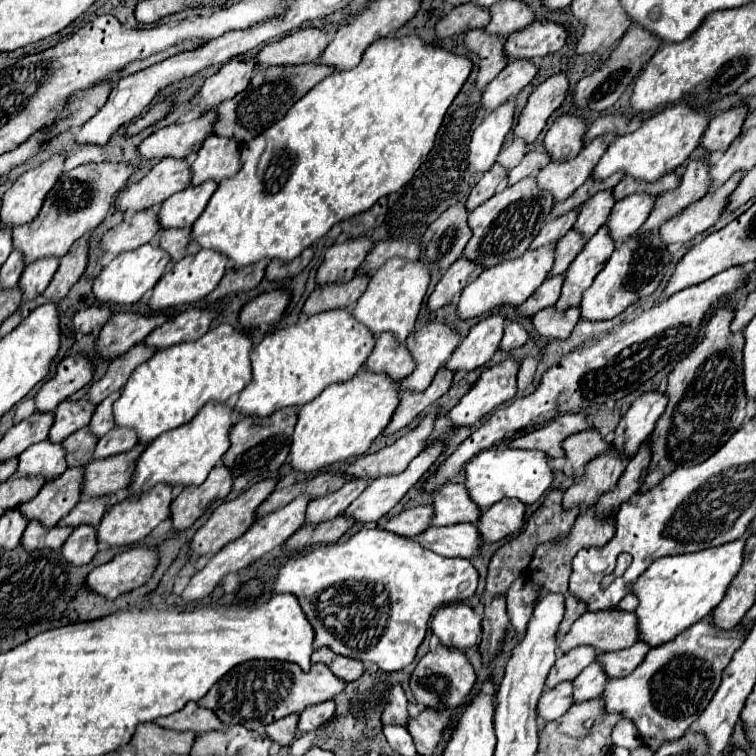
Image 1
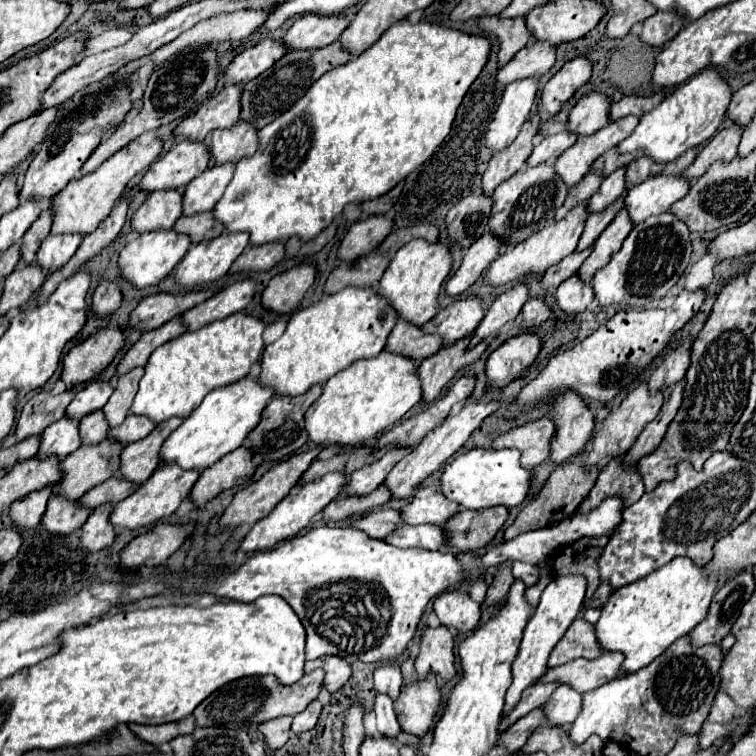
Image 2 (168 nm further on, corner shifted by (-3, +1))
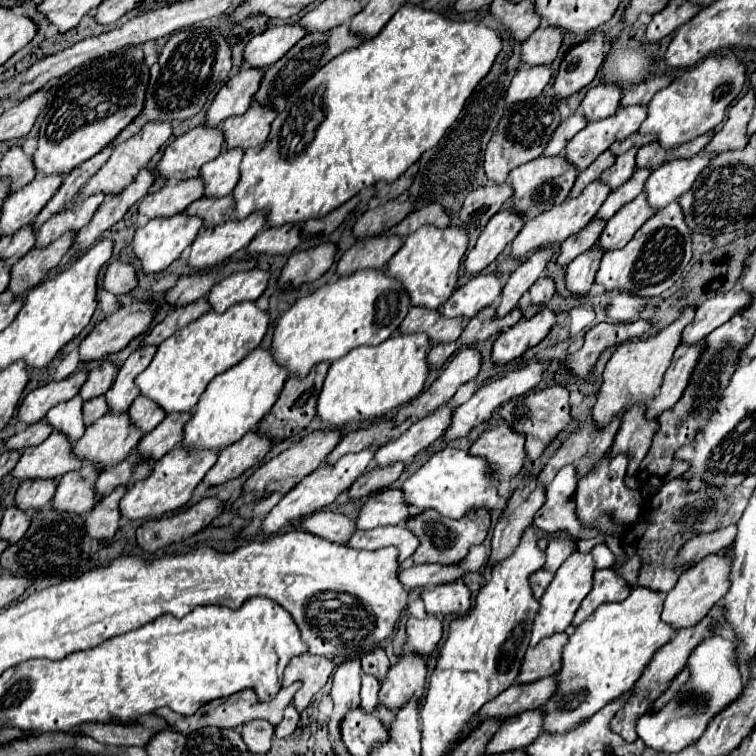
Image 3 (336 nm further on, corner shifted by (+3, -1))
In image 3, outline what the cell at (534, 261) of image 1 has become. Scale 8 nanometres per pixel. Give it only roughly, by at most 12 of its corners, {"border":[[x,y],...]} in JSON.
{"border":[[600,179],[526,221],[512,257],[562,243],[598,213],[610,187]]}

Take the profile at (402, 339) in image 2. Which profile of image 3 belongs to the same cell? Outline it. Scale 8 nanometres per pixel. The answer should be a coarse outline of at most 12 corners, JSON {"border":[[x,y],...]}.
{"border":[[412,307],[398,331],[426,333],[436,343],[458,339],[466,321]]}

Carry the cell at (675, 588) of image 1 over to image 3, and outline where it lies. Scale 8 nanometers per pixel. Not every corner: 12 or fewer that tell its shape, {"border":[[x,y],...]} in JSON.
{"border":[[634,587],[562,649],[542,733],[564,735],[634,687],[676,633]]}

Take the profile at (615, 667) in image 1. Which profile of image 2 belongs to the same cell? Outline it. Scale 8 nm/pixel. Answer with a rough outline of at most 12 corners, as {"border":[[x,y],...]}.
{"border":[[620,653],[576,659],[540,681],[562,681],[586,693],[612,681]]}

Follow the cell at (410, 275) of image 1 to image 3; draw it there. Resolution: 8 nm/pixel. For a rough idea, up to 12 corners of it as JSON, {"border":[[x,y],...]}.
{"border":[[424,225],[388,261],[412,305],[456,289],[466,229]]}

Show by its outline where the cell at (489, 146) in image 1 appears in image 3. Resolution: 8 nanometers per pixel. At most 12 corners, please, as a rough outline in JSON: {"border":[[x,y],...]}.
{"border":[[522,65],[506,101],[538,97],[548,85],[548,65]]}

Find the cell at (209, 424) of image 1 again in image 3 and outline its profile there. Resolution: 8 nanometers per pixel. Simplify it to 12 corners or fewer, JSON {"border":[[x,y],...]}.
{"border":[[270,349],[210,381],[184,447],[224,449],[258,427],[286,371]]}

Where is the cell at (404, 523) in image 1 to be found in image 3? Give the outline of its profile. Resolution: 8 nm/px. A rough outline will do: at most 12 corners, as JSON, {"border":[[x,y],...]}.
{"border":[[316,511],[294,527],[330,543],[346,543],[354,519]]}

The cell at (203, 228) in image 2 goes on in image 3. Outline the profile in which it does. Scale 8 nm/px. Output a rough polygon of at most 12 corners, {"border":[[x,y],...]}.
{"border":[[200,197],[186,215],[198,215],[206,227],[234,217],[234,197]]}

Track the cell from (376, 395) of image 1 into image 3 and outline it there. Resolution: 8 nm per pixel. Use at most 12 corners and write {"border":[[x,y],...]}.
{"border":[[398,333],[334,361],[318,399],[334,427],[412,401],[430,339]]}

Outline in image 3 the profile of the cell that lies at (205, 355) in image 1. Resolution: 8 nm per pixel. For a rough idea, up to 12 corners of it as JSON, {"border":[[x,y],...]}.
{"border":[[254,301],[208,311],[158,345],[136,379],[166,413],[190,411],[262,343]]}

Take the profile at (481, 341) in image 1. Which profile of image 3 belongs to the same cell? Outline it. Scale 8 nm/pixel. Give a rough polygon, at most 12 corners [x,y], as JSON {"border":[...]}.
{"border":[[552,249],[530,255],[508,279],[496,317],[508,315],[552,259]]}

